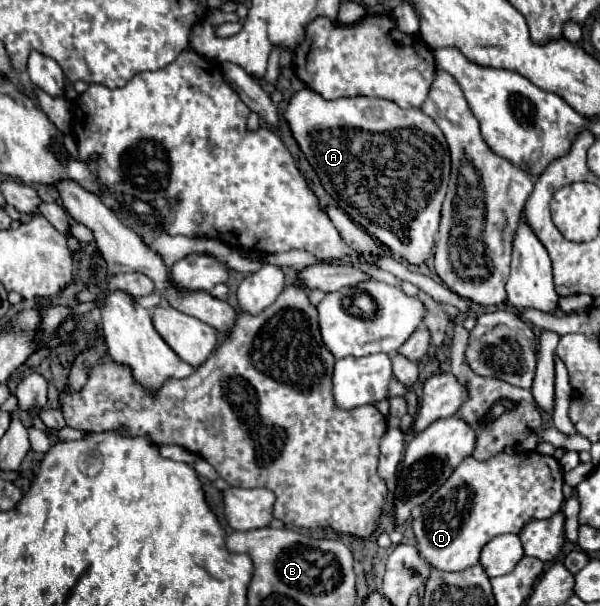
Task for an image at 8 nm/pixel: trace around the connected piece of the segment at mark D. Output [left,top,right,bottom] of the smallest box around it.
[412,452,562,572]

